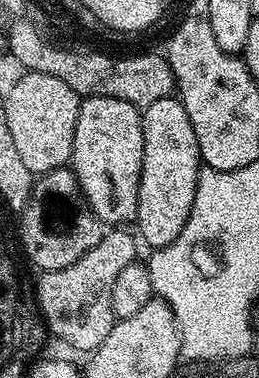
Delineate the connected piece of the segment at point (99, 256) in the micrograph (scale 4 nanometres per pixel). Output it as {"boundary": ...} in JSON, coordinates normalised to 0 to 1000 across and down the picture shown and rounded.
{"boundary":[[[429,603],[402,616],[390,646],[313,688],[266,698],[266,709],[232,714],[174,714],[127,746],[135,794],[151,802],[151,825],[185,876],[197,873],[259,915],[290,926],[347,931],[375,923],[390,899],[421,889],[421,878],[448,857],[436,825],[436,741],[452,741],[452,720],[498,696],[525,690],[517,616],[486,619],[486,606]]]}

